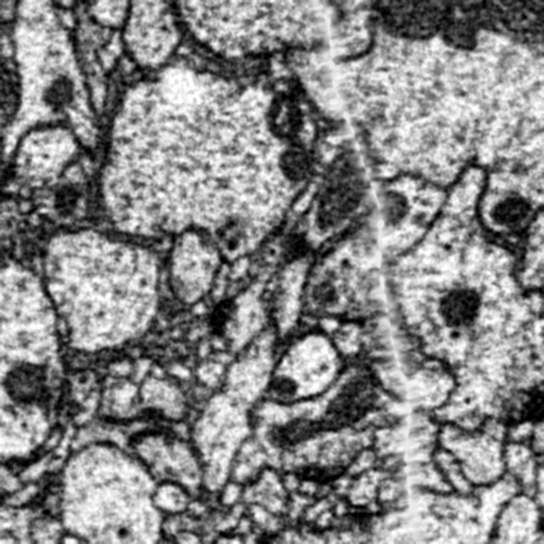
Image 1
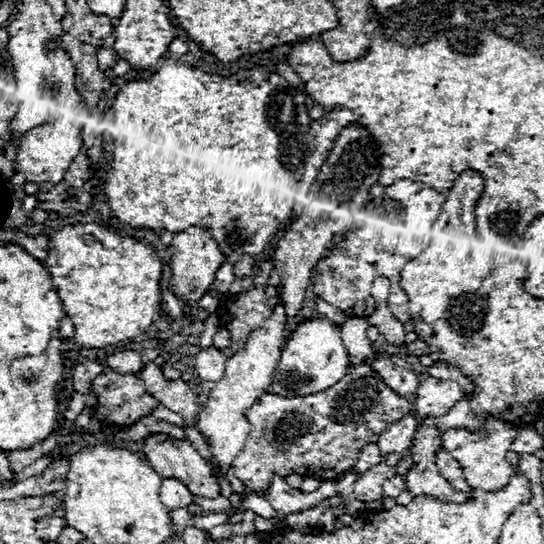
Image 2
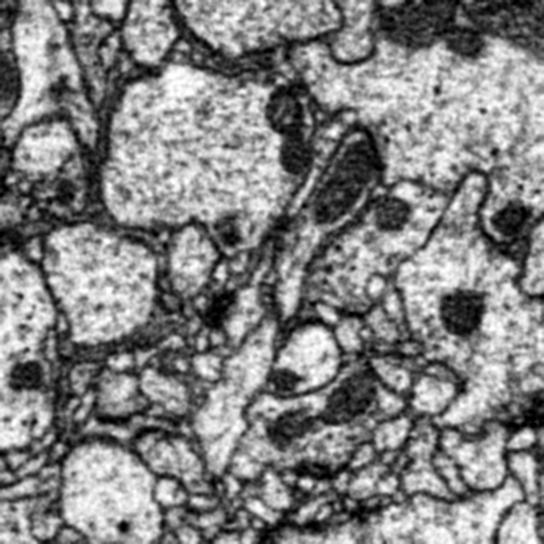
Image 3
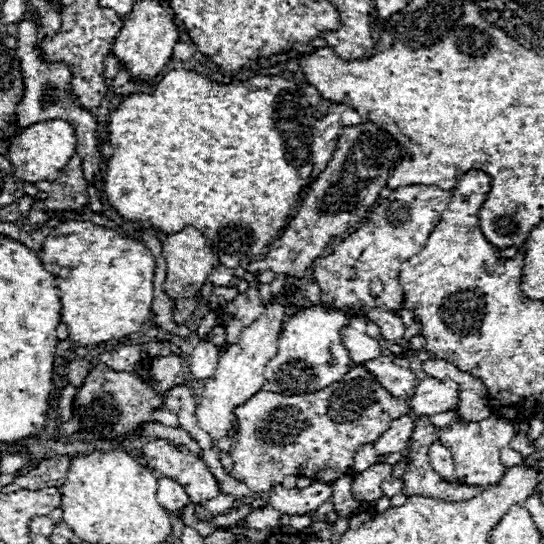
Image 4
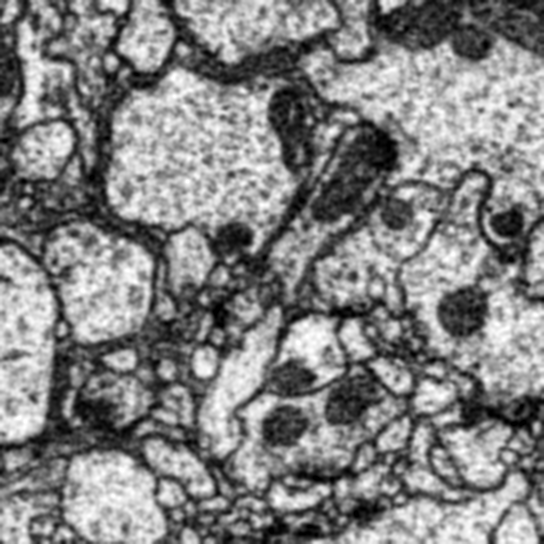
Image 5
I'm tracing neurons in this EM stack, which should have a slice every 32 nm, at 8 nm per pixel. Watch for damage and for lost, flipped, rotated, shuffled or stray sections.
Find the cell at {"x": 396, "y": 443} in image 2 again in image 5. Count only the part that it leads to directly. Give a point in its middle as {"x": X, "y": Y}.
{"x": 396, "y": 438}

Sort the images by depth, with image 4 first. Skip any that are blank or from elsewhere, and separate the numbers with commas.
4, 5, 2, 3, 1

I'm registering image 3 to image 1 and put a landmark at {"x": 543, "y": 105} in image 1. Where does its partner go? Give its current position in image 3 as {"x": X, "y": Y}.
{"x": 543, "y": 111}

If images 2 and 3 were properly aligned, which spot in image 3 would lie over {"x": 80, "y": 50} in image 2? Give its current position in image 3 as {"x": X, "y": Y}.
{"x": 84, "y": 51}

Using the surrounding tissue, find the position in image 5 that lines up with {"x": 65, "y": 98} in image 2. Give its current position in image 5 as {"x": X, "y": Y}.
{"x": 70, "y": 97}

